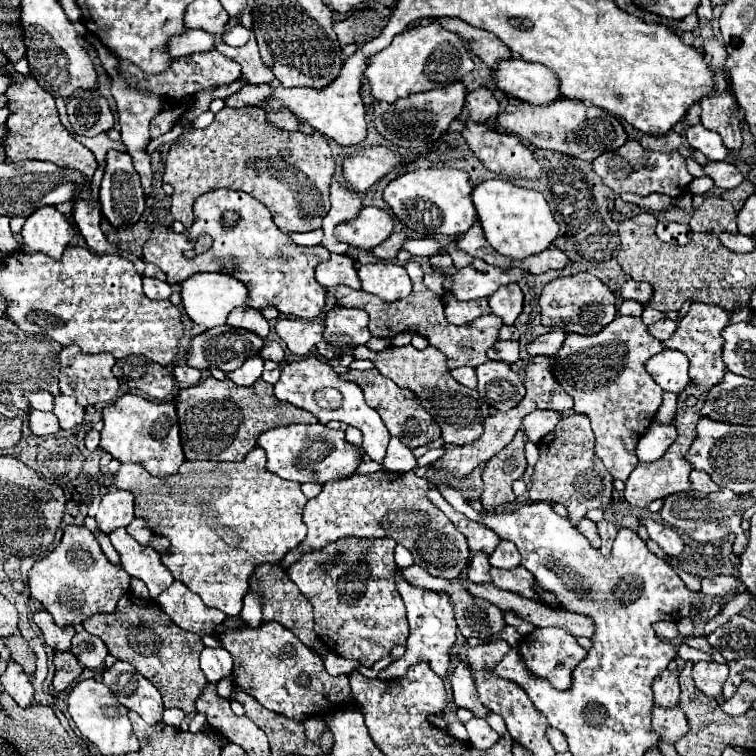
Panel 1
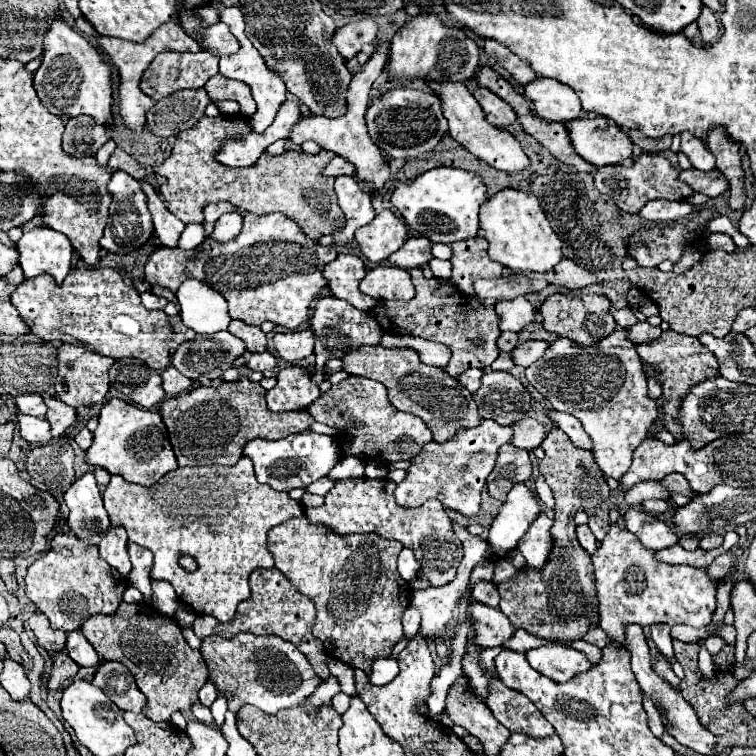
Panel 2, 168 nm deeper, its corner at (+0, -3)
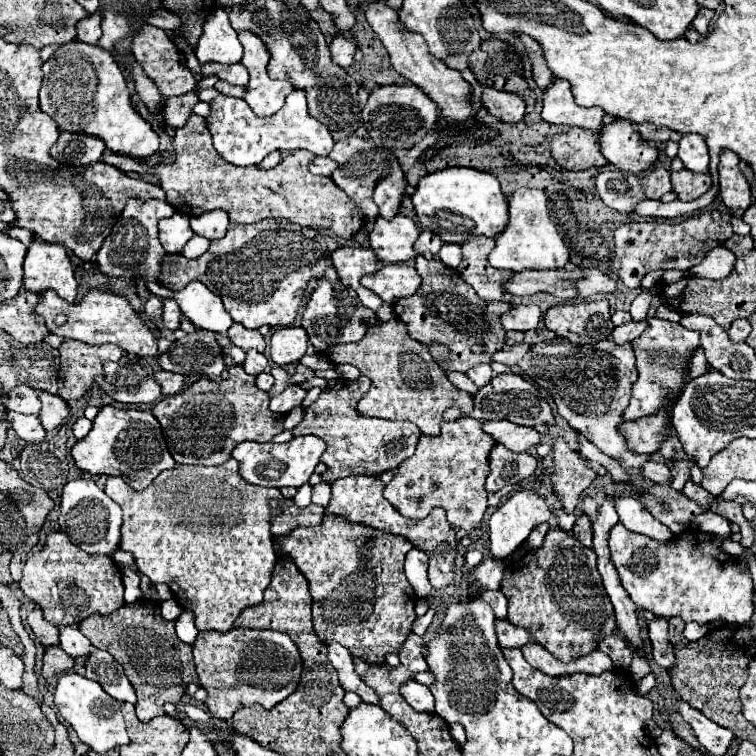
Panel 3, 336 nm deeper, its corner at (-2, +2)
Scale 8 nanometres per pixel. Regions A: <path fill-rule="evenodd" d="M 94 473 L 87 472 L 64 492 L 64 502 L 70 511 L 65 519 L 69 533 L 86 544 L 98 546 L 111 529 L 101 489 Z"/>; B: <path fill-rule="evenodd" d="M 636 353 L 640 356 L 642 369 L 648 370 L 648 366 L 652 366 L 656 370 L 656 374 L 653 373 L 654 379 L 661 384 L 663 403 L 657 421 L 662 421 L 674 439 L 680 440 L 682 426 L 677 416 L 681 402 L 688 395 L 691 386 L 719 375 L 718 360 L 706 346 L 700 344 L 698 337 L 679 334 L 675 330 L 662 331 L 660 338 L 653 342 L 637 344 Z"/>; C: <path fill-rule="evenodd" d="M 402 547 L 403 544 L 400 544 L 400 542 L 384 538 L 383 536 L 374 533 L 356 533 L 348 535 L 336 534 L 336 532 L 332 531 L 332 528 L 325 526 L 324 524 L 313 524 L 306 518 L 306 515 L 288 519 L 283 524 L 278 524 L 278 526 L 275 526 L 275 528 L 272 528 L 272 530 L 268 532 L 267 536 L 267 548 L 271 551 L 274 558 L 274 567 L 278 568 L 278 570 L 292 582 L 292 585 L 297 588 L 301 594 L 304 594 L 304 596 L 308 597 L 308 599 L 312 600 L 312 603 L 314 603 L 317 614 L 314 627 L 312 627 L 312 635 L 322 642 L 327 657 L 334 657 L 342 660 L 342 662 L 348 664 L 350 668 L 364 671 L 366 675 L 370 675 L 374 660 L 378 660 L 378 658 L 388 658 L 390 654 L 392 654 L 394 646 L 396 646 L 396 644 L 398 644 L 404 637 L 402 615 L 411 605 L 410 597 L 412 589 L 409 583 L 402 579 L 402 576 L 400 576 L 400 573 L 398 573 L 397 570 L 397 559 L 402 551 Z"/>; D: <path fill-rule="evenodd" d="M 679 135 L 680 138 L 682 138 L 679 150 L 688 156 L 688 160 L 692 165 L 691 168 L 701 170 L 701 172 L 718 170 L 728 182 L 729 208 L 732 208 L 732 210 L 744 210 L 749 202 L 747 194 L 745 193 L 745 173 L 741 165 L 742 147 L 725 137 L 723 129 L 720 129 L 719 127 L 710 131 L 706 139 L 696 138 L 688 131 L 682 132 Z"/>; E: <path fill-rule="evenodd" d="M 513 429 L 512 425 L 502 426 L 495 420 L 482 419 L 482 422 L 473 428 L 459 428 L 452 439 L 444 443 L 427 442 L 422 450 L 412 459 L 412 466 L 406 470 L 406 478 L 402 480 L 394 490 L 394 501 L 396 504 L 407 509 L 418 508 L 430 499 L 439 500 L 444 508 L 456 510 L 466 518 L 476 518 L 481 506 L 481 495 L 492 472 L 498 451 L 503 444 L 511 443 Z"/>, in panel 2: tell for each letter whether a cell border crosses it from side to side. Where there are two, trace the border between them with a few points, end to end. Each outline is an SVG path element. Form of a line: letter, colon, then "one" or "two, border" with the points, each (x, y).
A: one
B: one
C: one
D: two, border (705, 139), (706, 147), (714, 158), (715, 169)
E: one

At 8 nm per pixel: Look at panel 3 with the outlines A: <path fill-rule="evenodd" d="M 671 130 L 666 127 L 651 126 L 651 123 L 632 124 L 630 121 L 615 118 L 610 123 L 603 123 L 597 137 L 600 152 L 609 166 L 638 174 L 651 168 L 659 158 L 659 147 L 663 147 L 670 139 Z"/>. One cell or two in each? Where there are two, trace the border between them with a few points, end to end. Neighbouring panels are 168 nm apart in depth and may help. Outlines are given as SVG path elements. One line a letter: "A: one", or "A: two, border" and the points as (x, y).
A: two, border (637, 125), (637, 131), (647, 141), (653, 142), (658, 147)

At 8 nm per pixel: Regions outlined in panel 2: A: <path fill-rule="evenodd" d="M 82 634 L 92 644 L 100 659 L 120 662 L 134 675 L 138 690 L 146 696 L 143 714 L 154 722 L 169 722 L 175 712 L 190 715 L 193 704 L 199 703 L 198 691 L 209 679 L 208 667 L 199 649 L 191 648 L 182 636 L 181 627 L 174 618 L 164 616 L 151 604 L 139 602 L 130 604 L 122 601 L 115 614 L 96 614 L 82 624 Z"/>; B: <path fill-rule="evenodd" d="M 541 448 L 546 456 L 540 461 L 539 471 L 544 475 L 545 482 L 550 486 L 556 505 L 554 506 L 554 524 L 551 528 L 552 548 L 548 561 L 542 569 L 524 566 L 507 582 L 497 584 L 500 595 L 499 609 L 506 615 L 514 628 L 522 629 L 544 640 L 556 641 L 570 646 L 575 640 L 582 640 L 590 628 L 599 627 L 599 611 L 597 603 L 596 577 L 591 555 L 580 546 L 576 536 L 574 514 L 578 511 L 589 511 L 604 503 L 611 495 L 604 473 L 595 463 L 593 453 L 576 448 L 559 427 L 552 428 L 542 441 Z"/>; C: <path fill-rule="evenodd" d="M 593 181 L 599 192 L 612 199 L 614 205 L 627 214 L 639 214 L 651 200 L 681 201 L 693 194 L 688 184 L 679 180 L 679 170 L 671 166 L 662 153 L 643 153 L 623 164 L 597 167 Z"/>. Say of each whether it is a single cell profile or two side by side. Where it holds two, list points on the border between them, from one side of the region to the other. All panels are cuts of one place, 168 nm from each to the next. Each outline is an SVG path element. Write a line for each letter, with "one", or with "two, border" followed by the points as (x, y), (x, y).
A: one
B: one
C: one

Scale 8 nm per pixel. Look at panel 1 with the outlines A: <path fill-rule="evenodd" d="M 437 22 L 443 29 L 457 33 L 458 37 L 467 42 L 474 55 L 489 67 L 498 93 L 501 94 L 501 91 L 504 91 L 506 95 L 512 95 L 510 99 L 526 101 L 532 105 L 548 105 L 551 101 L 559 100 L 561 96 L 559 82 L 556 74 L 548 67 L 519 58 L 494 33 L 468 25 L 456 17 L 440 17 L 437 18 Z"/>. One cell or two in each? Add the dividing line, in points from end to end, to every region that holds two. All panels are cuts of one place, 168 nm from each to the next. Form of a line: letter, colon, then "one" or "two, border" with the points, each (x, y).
A: two, border (513, 55), (501, 58), (492, 70)

